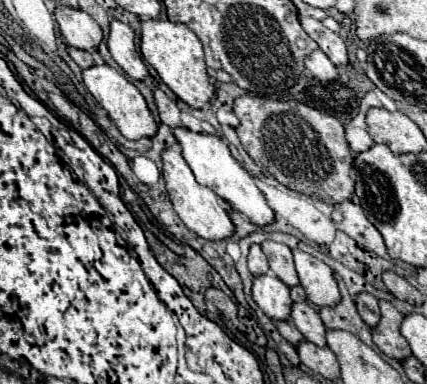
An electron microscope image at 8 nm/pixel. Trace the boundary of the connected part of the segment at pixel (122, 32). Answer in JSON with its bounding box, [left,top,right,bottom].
[108,20,148,80]

